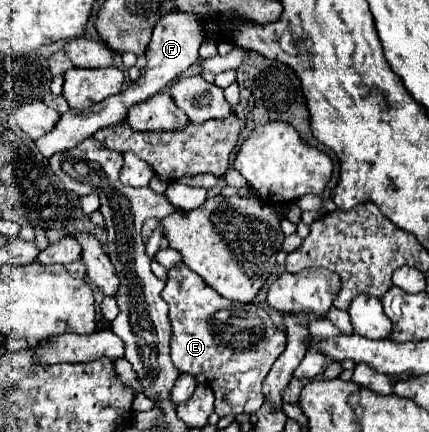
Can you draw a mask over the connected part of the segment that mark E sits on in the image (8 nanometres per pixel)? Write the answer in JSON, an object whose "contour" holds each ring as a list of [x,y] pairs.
{"contour":[[[185,264],[173,266],[169,270],[167,286],[163,290],[163,300],[169,304],[169,320],[173,326],[173,340],[171,340],[171,360],[179,372],[187,374],[203,374],[215,392],[215,412],[223,416],[237,416],[237,414],[255,414],[263,404],[261,384],[271,370],[271,364],[283,352],[285,336],[283,332],[271,322],[269,314],[263,306],[257,304],[239,304],[231,300],[223,300],[209,288],[195,272],[191,272]]]}

